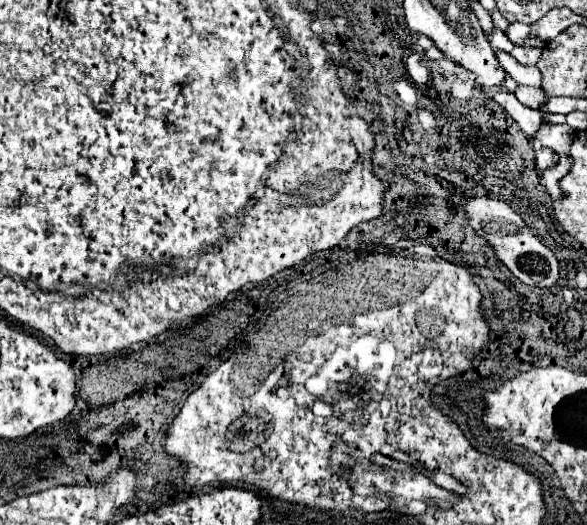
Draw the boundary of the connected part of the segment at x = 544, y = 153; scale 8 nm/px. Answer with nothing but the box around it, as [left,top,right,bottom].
[535,147,555,170]

